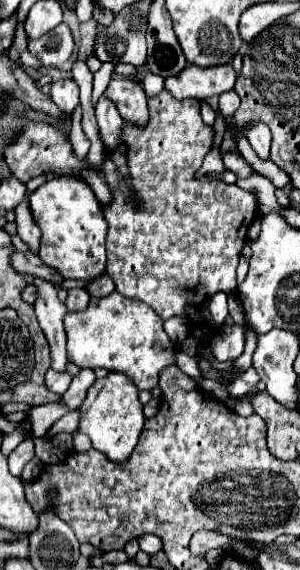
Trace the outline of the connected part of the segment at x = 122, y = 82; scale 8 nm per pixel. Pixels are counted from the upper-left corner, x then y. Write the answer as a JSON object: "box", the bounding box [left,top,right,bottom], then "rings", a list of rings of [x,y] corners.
{"box":[103,77,149,127],"rings":[[[115,77],[103,95],[117,105],[123,121],[131,123],[133,127],[145,127],[149,123],[147,97],[141,83],[135,83],[127,77]]]}

